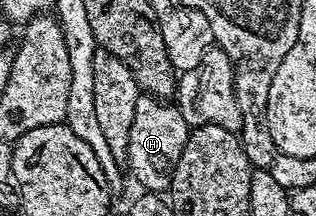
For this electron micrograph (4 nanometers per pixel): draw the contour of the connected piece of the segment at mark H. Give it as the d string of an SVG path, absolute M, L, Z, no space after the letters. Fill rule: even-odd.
M140 95L133 115L133 127L129 131L129 147L125 162L126 168L131 168L140 190L160 195L170 190L173 171L177 167L177 159L181 159L188 132L185 115L181 115L178 105L167 99Z

